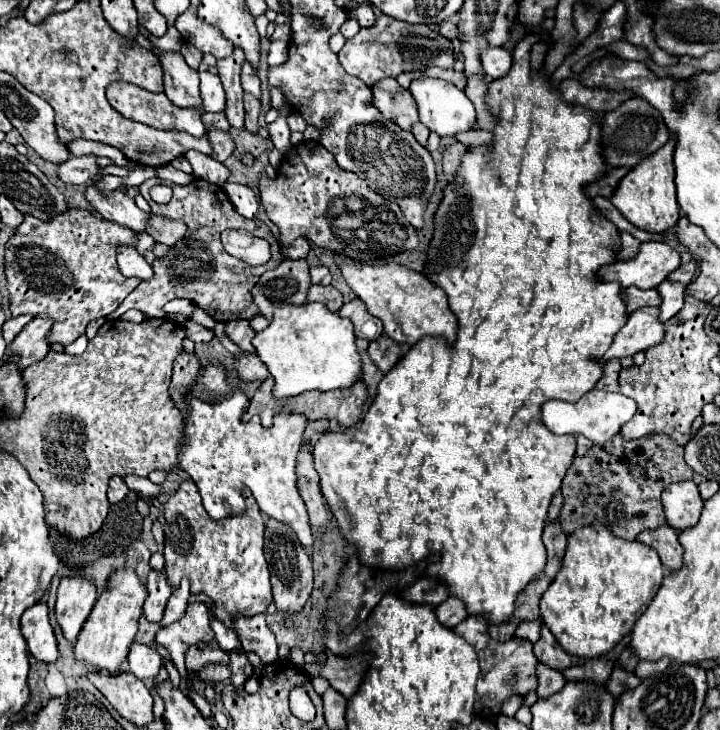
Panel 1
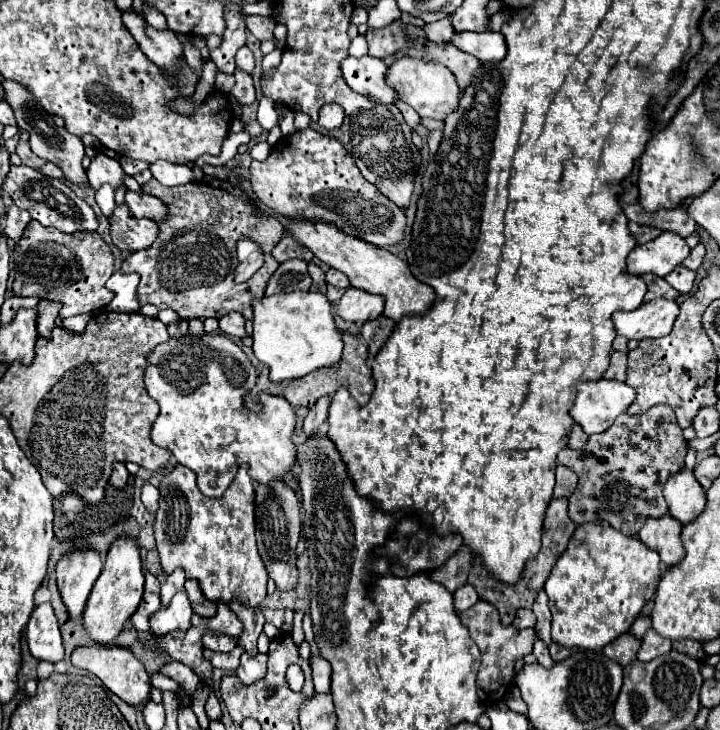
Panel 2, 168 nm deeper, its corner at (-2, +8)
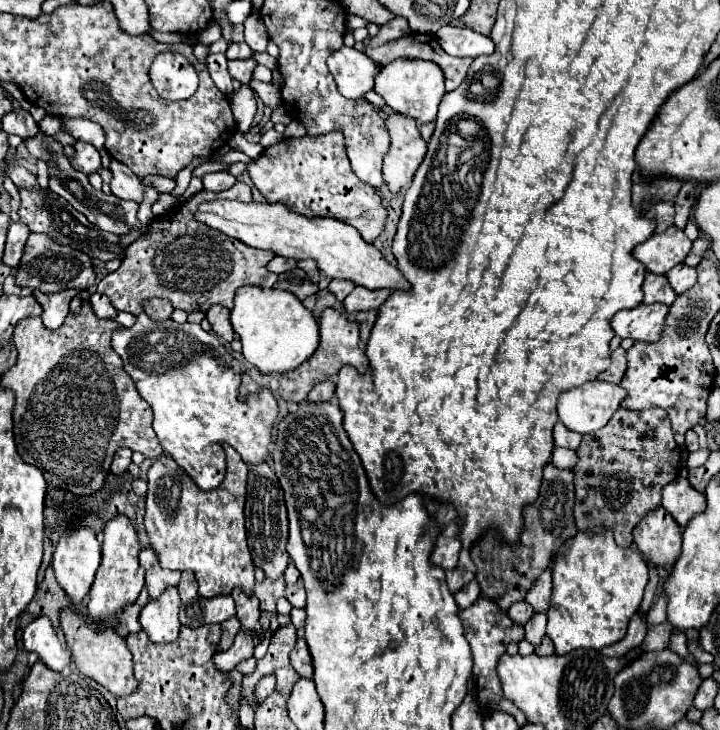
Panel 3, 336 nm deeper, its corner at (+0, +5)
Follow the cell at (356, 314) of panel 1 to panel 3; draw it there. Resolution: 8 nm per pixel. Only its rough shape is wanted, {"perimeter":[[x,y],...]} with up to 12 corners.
{"perimeter":[[356,286],[342,302],[348,316],[378,310],[390,290]]}

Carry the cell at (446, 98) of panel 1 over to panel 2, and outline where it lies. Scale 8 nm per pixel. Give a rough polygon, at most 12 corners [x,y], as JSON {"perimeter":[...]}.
{"perimeter":[[396,59],[386,71],[398,99],[444,121],[458,105],[454,75],[440,63]]}

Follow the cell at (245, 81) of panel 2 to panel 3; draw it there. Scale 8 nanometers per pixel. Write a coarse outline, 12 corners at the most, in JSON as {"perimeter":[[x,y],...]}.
{"perimeter":[[254,58],[230,60],[230,76],[248,86],[252,80]]}

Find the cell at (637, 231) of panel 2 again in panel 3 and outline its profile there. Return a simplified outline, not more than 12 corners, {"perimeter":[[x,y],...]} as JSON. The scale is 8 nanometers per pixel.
{"perimeter":[[672,202],[654,206],[656,232],[672,226]]}

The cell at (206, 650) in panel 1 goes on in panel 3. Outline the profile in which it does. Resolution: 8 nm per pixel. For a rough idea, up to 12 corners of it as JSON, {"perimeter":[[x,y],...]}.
{"perimeter":[[236,616],[222,622],[222,638],[218,652],[232,646],[238,632],[240,622]]}

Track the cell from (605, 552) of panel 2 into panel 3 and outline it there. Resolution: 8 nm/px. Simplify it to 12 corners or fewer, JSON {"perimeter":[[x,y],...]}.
{"perimeter":[[612,530],[554,556],[556,654],[624,638],[648,584]]}

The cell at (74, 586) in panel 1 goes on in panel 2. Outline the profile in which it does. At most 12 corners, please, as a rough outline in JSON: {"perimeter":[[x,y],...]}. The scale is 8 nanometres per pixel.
{"perimeter":[[94,549],[72,551],[56,565],[70,617],[82,615],[100,571]]}

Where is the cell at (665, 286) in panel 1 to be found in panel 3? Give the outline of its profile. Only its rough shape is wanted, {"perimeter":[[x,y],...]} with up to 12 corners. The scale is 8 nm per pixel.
{"perimeter":[[678,264],[666,274],[672,290],[682,294],[696,284],[696,268]]}

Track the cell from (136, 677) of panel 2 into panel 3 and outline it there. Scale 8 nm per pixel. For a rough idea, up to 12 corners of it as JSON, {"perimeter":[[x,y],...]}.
{"perimeter":[[70,608],[60,626],[84,676],[114,696],[136,690],[132,654],[112,628]]}

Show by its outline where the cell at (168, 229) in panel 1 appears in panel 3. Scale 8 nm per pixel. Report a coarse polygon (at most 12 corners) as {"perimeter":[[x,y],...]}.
{"perimeter":[[112,160],[112,194],[120,200],[140,204],[142,180],[118,160]]}

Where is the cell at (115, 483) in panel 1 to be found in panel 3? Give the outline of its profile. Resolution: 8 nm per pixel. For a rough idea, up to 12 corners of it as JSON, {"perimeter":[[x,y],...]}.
{"perimeter":[[120,448],[112,460],[112,474],[128,470],[132,450]]}

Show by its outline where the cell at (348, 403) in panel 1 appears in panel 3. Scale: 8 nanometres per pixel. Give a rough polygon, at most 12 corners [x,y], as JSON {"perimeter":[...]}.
{"perimeter":[[328,308],[320,348],[296,368],[296,402],[342,366],[366,374],[356,320]]}

